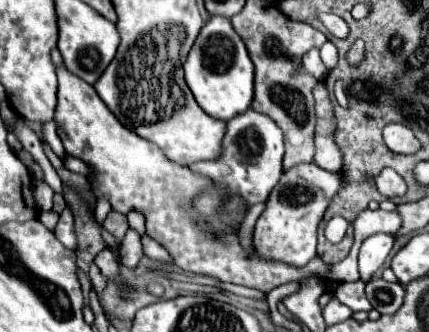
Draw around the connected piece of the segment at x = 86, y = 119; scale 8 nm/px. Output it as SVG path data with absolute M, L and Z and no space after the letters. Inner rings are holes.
M65 65L57 67L57 77L59 77L59 91L57 91L55 123L57 123L57 135L65 141L63 143L65 151L77 159L83 159L87 165L95 169L95 177L91 179L95 197L107 195L111 207L119 213L129 213L131 209L135 209L145 215L147 233L169 251L173 263L183 271L217 277L219 281L253 287L263 293L269 293L273 287L279 287L289 281L301 281L311 273L317 273L323 277L323 280L330 282L354 282L359 279L357 253L361 243L373 233L393 235L401 227L401 217L396 209L389 213L381 209L375 211L365 209L353 223L355 243L351 247L351 253L337 265L325 265L321 257L315 257L305 269L293 269L287 265L277 265L275 261L261 261L257 253L253 253L253 257L247 257L237 239L237 229L245 213L241 199L233 199L229 203L229 213L233 213L233 221L211 221L215 229L225 233L225 239L215 239L213 235L203 233L195 225L195 221L199 221L201 217L191 207L191 199L203 187L207 187L209 181L205 177L197 177L187 167L169 161L157 145L149 143L147 139L141 139L139 135L123 127L107 109L107 105L99 99L93 85L69 73Z

